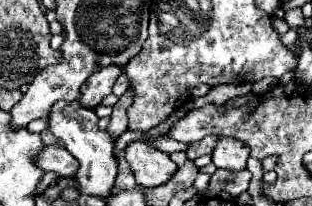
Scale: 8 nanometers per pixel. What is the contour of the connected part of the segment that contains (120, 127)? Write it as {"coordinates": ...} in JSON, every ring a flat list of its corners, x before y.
{"coordinates":[[131,89,113,105,113,115,111,115,111,121,109,121,109,131,111,131,111,137,117,141,125,131,127,131,127,107,131,105,133,97,131,97]]}

